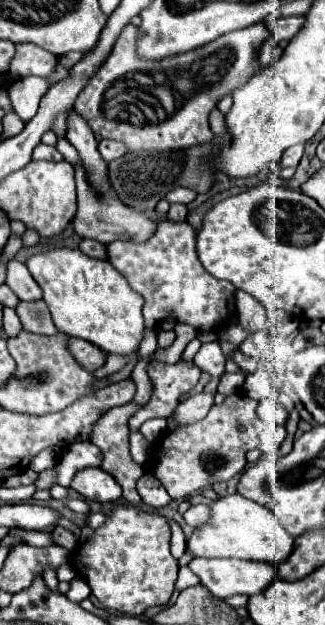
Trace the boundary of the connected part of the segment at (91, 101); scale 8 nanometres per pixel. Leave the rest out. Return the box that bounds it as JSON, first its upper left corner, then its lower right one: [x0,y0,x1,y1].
[75,23,271,151]

